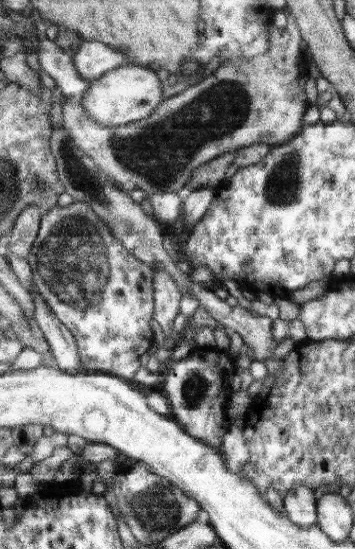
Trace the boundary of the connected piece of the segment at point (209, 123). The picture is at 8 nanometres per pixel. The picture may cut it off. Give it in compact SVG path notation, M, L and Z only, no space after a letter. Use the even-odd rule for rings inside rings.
M288 16L285 28L272 25L270 31L272 49L267 55L260 55L254 61L232 59L220 65L212 74L186 90L167 99L154 115L146 119L123 126L106 126L104 122L94 119L90 110L82 101L68 97L64 102L64 122L72 138L92 156L100 170L108 174L114 184L126 191L134 189L152 193L166 191L187 192L195 171L228 152L236 152L257 143L278 145L290 142L304 129L304 117L312 109L306 85L308 85L308 62L304 53L304 35L298 18Z

